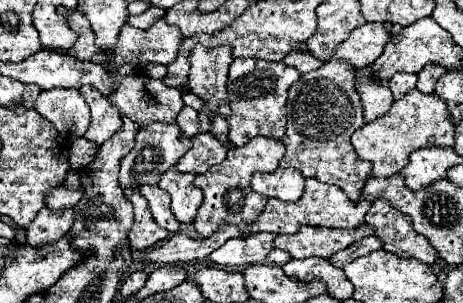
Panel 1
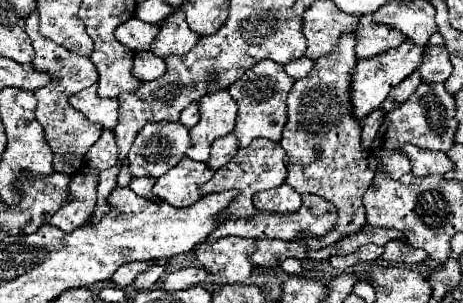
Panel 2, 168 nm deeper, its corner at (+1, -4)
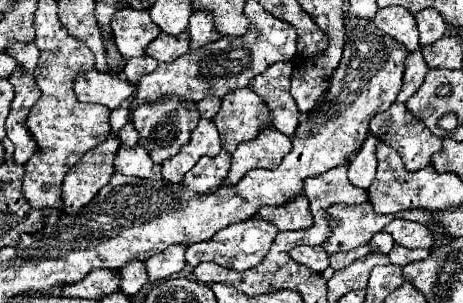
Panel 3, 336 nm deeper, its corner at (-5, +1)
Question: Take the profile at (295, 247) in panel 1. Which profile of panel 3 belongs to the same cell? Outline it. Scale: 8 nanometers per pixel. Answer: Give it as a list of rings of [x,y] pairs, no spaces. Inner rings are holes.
[[[392,220],[384,232],[392,234],[396,244],[404,248],[432,248],[436,242],[430,236],[428,228],[418,222],[408,222],[408,220]]]

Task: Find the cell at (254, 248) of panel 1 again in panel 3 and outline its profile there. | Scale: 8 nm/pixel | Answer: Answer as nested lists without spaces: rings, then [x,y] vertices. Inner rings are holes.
[[[296,246],[294,252],[290,252],[290,256],[294,256],[296,262],[306,264],[318,274],[328,268],[328,254],[322,246]]]

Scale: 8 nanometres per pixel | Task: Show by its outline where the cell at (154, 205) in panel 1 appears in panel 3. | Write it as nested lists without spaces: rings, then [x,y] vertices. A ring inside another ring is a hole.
[[[122,144],[114,156],[114,168],[116,172],[122,172],[126,176],[138,176],[148,180],[160,180],[160,164],[154,164],[150,160],[150,154],[142,146],[126,146]]]

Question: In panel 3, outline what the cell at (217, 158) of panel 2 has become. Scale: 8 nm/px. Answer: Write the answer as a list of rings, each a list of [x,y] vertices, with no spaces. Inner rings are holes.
[[[236,88],[222,98],[222,108],[214,116],[214,124],[222,148],[234,152],[236,144],[254,140],[262,130],[270,128],[270,112],[266,112],[266,104],[250,88]]]

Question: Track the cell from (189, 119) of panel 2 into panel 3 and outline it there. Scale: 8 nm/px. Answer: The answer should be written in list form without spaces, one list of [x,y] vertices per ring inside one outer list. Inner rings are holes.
[[[206,96],[204,100],[198,102],[198,112],[202,118],[206,120],[212,120],[220,110],[220,100],[216,96]]]

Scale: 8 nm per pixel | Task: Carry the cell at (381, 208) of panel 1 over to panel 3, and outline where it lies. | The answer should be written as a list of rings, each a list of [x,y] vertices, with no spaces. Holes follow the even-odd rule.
[[[394,246],[390,250],[390,262],[396,264],[396,266],[406,266],[410,262],[418,262],[422,258],[426,258],[430,254],[430,250],[410,250],[410,248],[404,248],[404,246]]]

